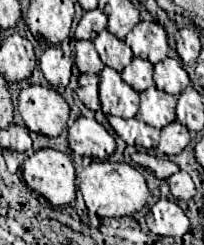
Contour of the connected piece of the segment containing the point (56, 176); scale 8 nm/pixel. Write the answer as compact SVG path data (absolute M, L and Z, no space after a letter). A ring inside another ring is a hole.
M59 150L33 152L23 164L23 180L53 206L65 206L75 200L75 168L71 158Z

